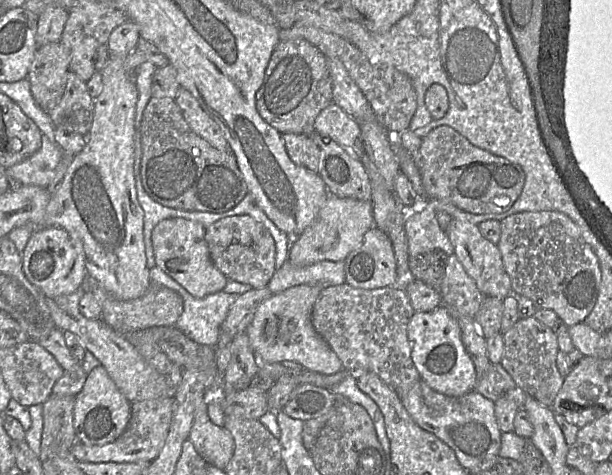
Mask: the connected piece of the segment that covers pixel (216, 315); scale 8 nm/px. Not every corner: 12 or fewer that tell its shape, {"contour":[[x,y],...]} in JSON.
{"contour":[[157,265],[153,284],[182,297],[176,327],[215,347],[220,327],[239,294],[220,291],[195,298]]}

